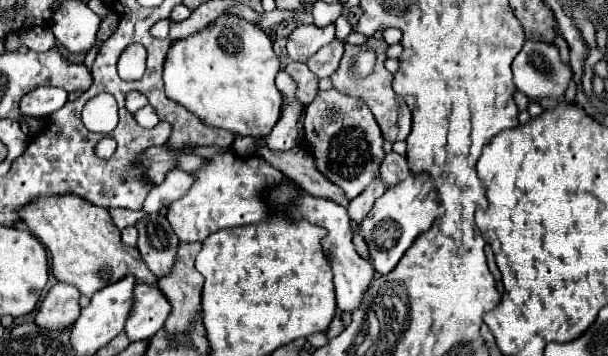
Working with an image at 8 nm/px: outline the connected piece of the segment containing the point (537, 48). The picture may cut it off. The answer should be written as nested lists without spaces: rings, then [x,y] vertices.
[[[526,40],[520,54],[512,62],[512,72],[514,72],[514,86],[534,102],[540,98],[564,98],[564,92],[572,78],[572,70],[568,64],[560,60],[558,48],[554,44],[534,40]]]

